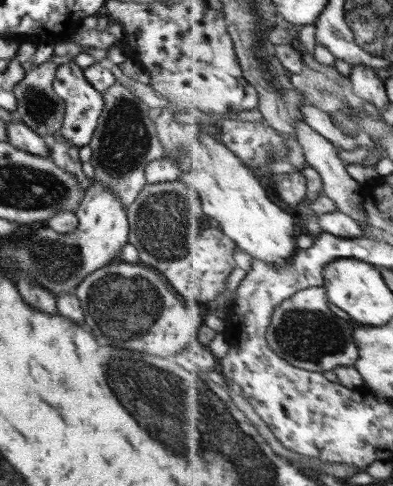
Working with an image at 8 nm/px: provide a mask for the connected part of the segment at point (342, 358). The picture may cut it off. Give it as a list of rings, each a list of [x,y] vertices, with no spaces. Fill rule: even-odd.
[[[323,284],[310,288],[303,288],[287,299],[275,310],[275,318],[272,321],[271,329],[267,333],[269,343],[272,347],[289,359],[289,362],[296,364],[297,367],[308,369],[309,371],[331,371],[337,367],[356,367],[361,359],[361,348],[357,344],[355,323],[345,321],[339,317],[335,311],[331,310],[331,299],[329,297],[329,288]]]

